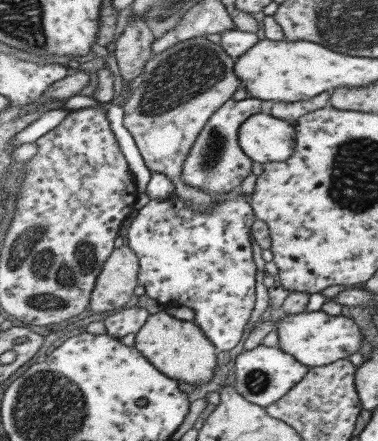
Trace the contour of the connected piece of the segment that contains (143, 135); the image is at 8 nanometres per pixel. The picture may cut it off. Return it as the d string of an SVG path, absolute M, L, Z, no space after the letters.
M205 36L190 38L152 55L143 68L140 81L133 92L127 97L123 109L123 124L130 132L135 146L140 152L144 165L150 172L163 173L174 184L175 195L190 210L206 210L215 203L214 197L206 192L190 187L181 180L181 165L192 145L194 138L200 133L206 120L225 102L240 84L232 73L235 59L228 56L220 45L206 40Z

